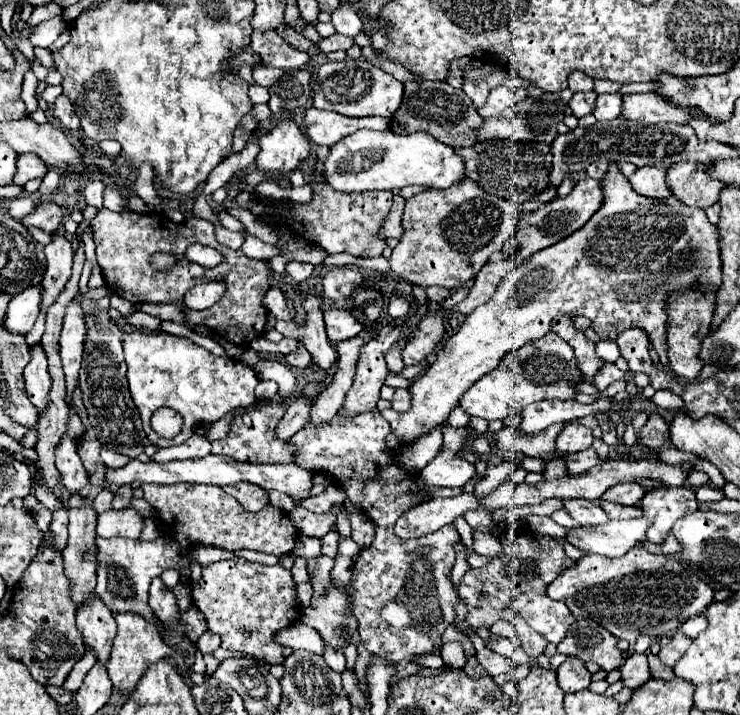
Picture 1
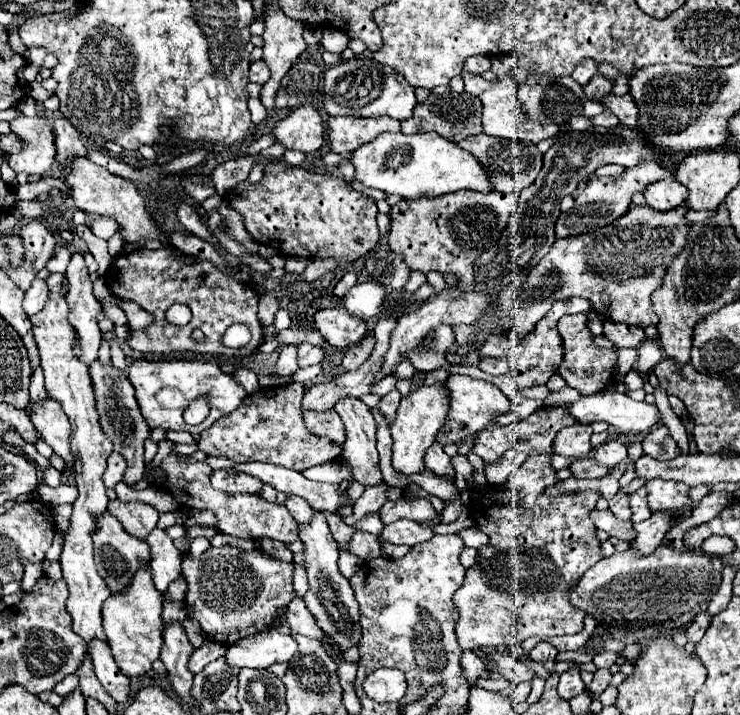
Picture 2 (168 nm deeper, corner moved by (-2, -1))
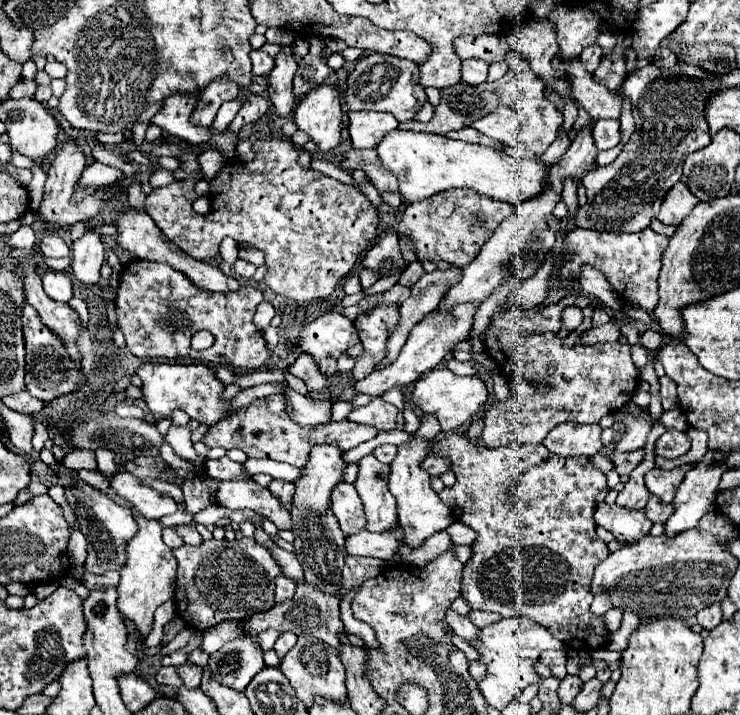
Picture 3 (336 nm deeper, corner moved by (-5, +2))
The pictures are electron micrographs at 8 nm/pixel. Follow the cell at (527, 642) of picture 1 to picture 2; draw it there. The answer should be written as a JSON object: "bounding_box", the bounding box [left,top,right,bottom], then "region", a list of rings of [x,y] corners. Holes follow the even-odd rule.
{"bounding_box":[530,641,558,671],"region":[[[540,641],[532,651],[530,651],[530,657],[538,663],[542,663],[548,671],[552,671],[554,663],[556,663],[556,655],[558,655],[558,649],[548,643],[548,641]]]}

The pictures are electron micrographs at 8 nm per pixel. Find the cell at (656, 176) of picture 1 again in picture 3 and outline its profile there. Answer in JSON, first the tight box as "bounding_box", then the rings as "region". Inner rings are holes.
{"bounding_box":[657,182,699,226],"region":[[[677,182],[677,186],[673,186],[673,190],[665,196],[665,202],[661,204],[657,220],[663,224],[679,226],[697,202],[699,200],[689,192],[689,188],[683,182]]]}

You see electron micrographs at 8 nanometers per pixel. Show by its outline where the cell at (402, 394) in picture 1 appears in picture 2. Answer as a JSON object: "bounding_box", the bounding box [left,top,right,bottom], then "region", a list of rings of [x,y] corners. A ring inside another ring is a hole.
{"bounding_box":[378,389,402,421],"region":[[[394,389],[394,391],[390,391],[388,395],[382,397],[382,401],[380,401],[378,407],[382,409],[382,413],[384,413],[384,417],[386,417],[388,421],[394,421],[394,413],[396,413],[396,409],[398,409],[400,399],[402,399],[402,395],[400,395],[398,389]]]}

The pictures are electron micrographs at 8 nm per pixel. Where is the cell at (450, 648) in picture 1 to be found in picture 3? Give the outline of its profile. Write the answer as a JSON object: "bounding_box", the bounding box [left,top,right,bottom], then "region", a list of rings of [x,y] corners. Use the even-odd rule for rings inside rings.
{"bounding_box":[431,432,609,652],"region":[[[467,432],[445,434],[443,440],[431,446],[431,454],[449,458],[451,470],[455,472],[457,482],[451,488],[443,488],[439,498],[451,508],[455,520],[471,526],[477,532],[473,542],[473,556],[463,568],[463,586],[461,594],[471,604],[473,610],[497,612],[503,618],[529,616],[537,622],[543,622],[551,634],[561,640],[569,650],[593,652],[607,644],[607,626],[603,616],[595,616],[589,606],[593,602],[591,578],[595,566],[609,556],[607,544],[597,536],[593,510],[595,496],[603,490],[605,474],[597,470],[589,458],[561,458],[549,454],[543,444],[521,444],[513,442],[501,448],[487,448],[483,444],[473,444],[467,438]],[[511,476],[523,476],[523,482],[529,482],[531,502],[527,506],[511,504],[507,498],[507,488],[511,488]]]}

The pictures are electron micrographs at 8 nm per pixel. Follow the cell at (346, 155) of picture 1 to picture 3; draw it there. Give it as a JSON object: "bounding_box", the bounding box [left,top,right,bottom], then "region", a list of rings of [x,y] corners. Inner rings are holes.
{"bounding_box":[377,132,549,206],"region":[[[389,132],[377,146],[383,166],[399,180],[399,190],[407,202],[419,202],[451,188],[471,188],[489,198],[521,206],[541,196],[547,188],[549,168],[539,158],[513,158],[505,152],[481,144],[467,144],[447,136],[425,132]]]}

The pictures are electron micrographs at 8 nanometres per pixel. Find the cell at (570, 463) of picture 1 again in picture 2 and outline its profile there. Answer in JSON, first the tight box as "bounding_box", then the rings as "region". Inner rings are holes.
{"bounding_box":[592,441,626,467],"region":[[[610,441],[600,445],[598,449],[594,449],[592,457],[600,463],[600,465],[608,465],[614,467],[616,463],[620,463],[626,457],[626,445],[620,441]]]}

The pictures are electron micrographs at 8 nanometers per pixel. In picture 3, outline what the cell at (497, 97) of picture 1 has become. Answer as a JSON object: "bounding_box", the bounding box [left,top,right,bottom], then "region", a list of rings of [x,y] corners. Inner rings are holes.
{"bounding_box":[471,68,563,154],"region":[[[531,68],[521,70],[515,74],[513,80],[509,80],[505,86],[497,90],[501,96],[499,108],[489,116],[473,122],[471,126],[481,134],[499,140],[503,144],[509,144],[513,148],[543,154],[549,148],[549,144],[557,138],[557,128],[563,124],[561,112],[557,112],[555,106],[545,98],[543,90],[545,90],[543,80]]]}

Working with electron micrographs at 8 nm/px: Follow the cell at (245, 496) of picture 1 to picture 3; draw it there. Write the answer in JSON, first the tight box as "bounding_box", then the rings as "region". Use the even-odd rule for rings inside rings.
{"bounding_box":[205,458,247,480],"region":[[[229,458],[207,460],[205,462],[205,472],[211,478],[219,478],[219,480],[245,480],[247,478],[247,476],[243,476],[243,466],[229,460]]]}

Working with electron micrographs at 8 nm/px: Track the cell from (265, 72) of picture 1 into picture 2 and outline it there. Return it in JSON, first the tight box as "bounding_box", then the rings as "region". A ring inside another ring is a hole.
{"bounding_box":[250,61,270,85],"region":[[[254,61],[250,63],[250,81],[264,85],[270,79],[270,67],[266,61]]]}

